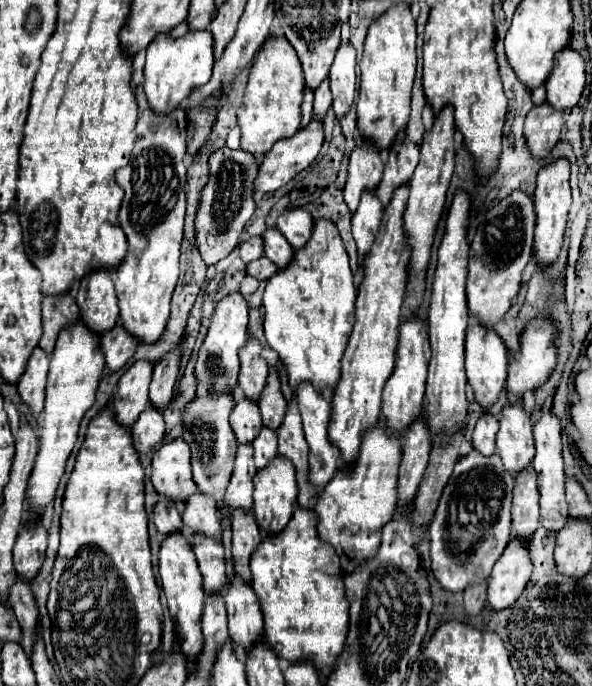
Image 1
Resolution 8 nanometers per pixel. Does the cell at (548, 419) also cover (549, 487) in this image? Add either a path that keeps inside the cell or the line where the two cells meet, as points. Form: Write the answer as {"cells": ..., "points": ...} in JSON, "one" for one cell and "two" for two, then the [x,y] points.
{"cells":"one","points":[[550,450]]}

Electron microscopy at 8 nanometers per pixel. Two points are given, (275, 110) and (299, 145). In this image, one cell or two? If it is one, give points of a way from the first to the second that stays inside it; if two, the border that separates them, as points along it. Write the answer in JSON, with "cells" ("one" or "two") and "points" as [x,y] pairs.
{"cells":"two","points":[[265,155],[276,142],[282,141],[284,138],[293,137],[301,127]]}

